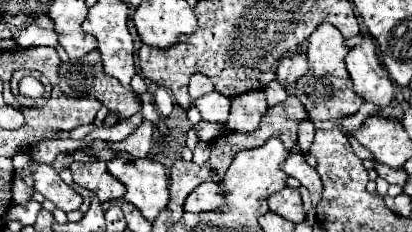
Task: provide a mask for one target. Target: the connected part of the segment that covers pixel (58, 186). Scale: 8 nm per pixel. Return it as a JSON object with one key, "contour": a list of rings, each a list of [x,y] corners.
{"contour":[[[44,163],[34,165],[32,177],[34,177],[34,189],[42,193],[46,199],[50,199],[64,213],[70,213],[82,205],[82,197],[70,185],[66,185],[50,165]]]}

